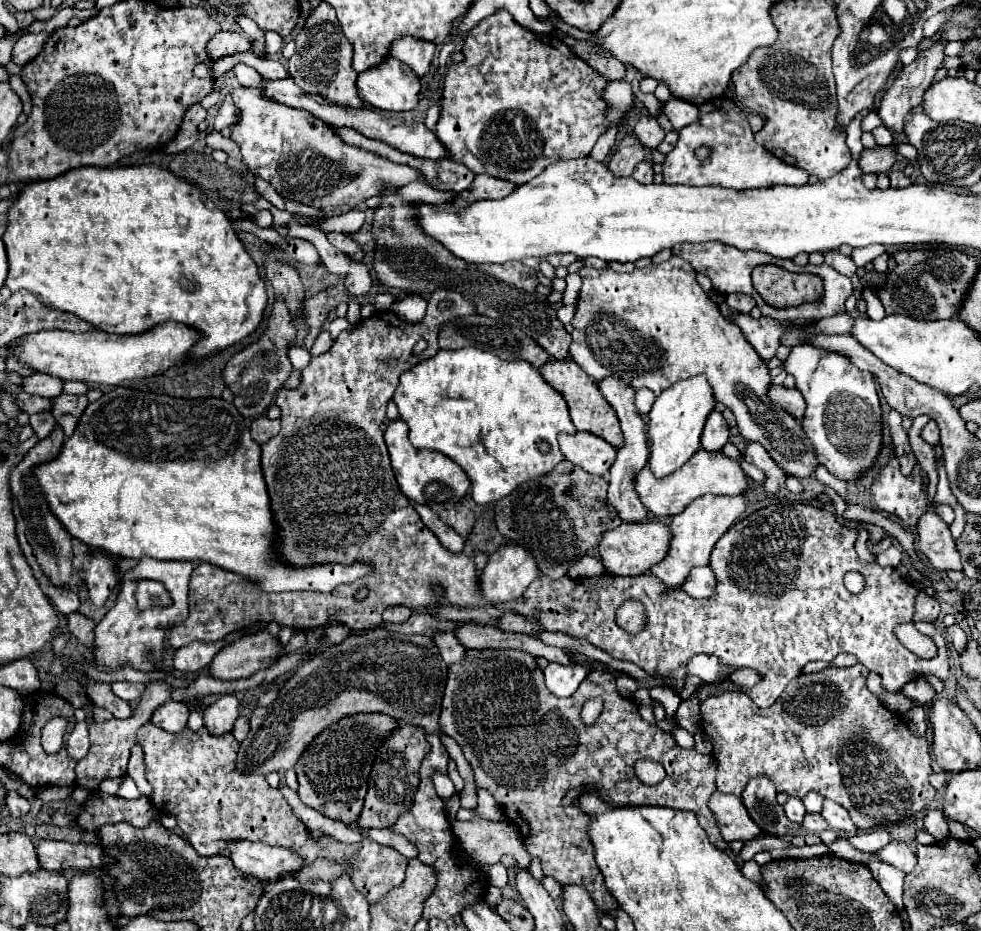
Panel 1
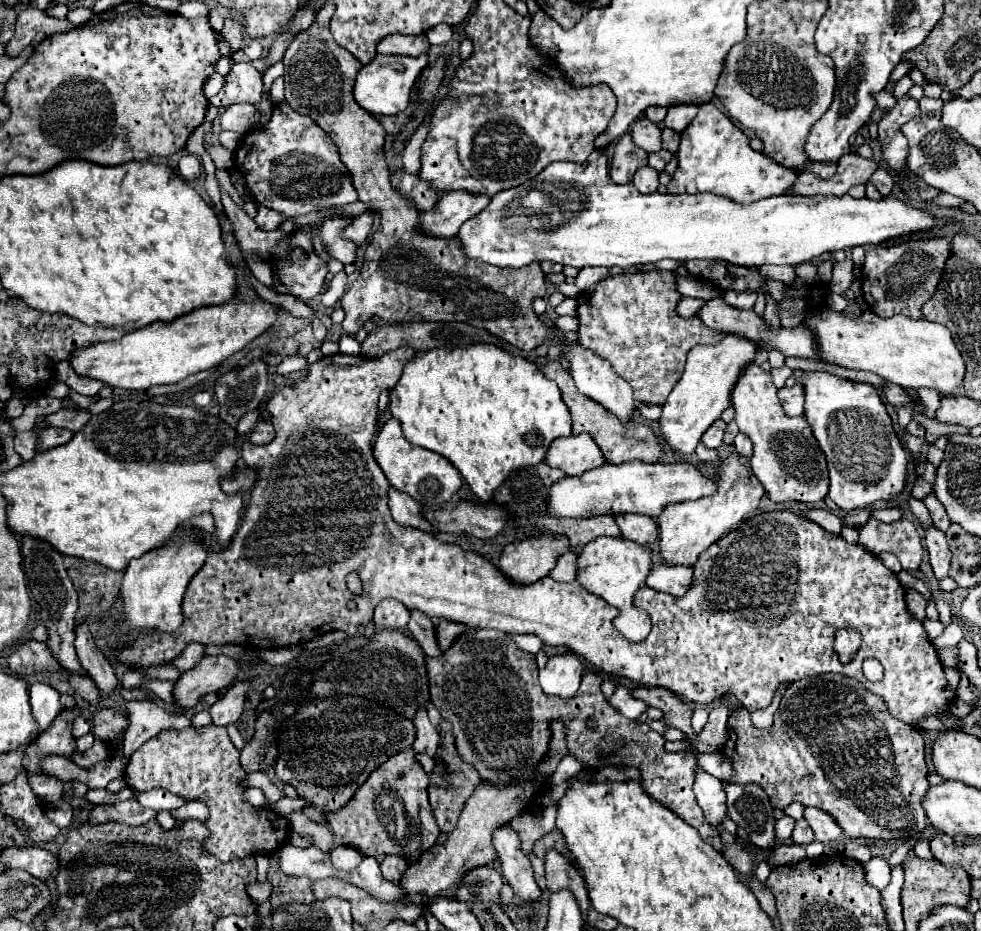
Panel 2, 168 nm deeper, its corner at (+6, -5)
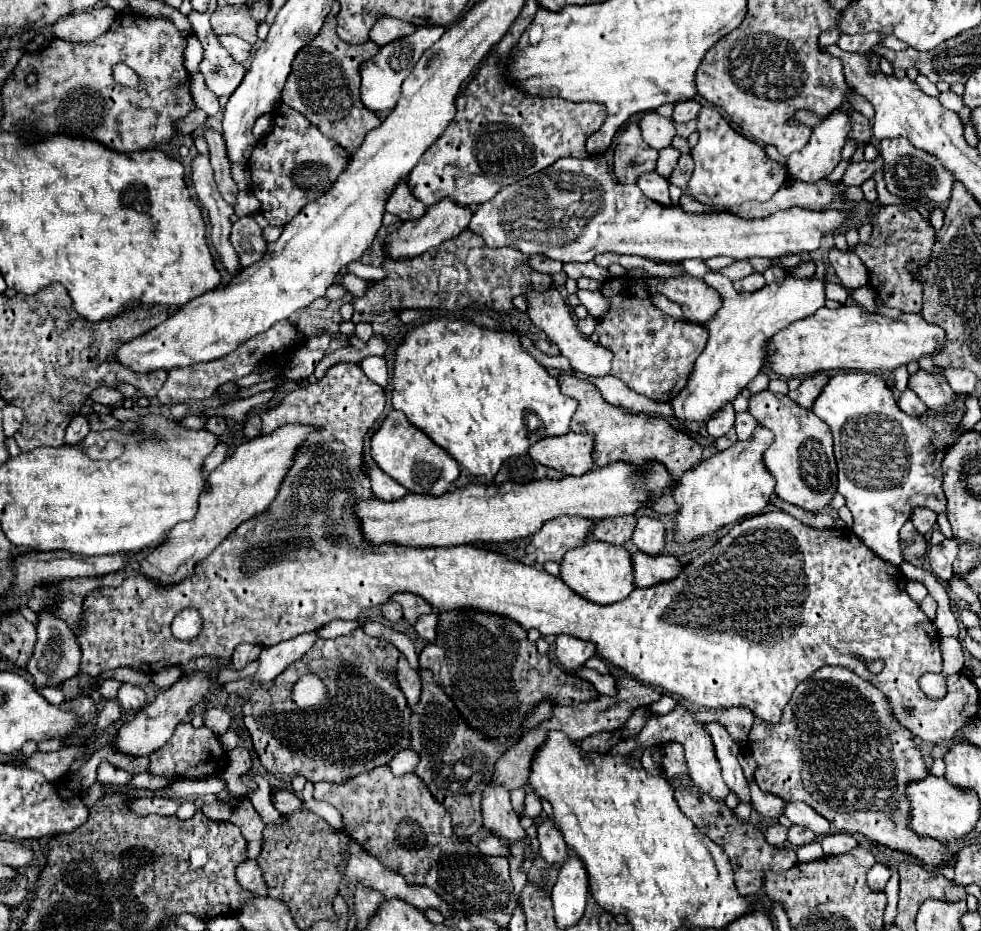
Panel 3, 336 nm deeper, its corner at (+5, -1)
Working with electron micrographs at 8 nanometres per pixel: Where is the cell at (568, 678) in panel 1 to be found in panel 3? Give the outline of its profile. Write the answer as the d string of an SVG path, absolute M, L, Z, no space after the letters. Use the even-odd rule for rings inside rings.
M567 634L557 636L555 656L563 664L565 670L579 670L591 656L595 654L595 644L587 640L579 640Z

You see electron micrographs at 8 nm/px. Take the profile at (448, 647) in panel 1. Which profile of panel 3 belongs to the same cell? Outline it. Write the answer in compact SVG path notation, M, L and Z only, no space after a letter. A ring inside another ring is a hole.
M401 592L401 594L395 594L393 600L397 600L401 606L403 606L403 618L411 624L415 624L417 616L421 614L427 614L427 612L433 612L433 606L429 602L425 602L421 596L417 594L407 594L407 592Z

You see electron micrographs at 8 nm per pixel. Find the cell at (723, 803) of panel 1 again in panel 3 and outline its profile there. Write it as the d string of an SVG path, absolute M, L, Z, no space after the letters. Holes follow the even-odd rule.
M677 704L669 714L649 718L647 724L643 726L643 730L637 736L619 742L615 746L615 750L617 750L617 754L631 754L633 750L645 750L649 746L655 746L657 740L675 740L675 742L679 742L685 748L685 758L687 758L687 766L691 770L691 780L703 792L709 792L715 800L725 800L725 796L729 794L729 788L727 788L727 784L721 778L721 766L717 764L717 756L715 756L715 748L713 748L711 736L707 732L705 724L697 722L695 716L685 706Z

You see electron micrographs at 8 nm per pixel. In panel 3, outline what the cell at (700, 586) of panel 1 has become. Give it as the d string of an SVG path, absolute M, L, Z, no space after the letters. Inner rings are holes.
M633 552L631 554L631 562L633 562L633 572L635 572L635 586L637 588L649 588L653 584L671 580L675 576L679 576L679 572L683 570L681 562L675 556L645 556L643 552Z

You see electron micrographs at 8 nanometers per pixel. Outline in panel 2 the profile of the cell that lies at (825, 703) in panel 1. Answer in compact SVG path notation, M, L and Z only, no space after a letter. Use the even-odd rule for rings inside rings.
M820 674L792 682L774 714L774 726L756 730L746 708L728 716L728 734L724 756L732 762L728 784L756 782L764 788L772 806L786 808L790 802L816 806L830 812L848 838L908 838L926 828L922 800L930 788L924 760L924 738L916 728L890 716L878 696L872 696L858 680L844 674Z

